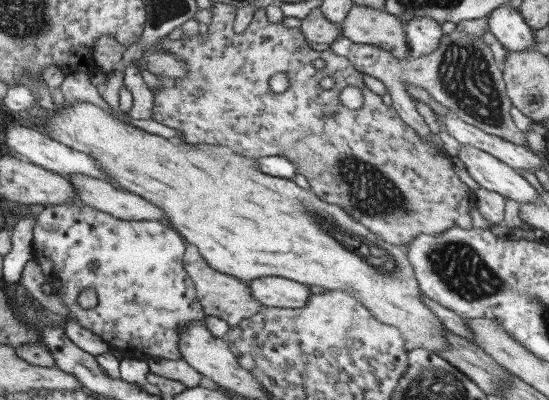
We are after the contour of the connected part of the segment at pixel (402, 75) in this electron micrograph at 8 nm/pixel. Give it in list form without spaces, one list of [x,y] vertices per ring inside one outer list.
[[[455,28],[451,33],[442,36],[437,48],[431,50],[429,54],[408,59],[395,59],[387,51],[383,51],[381,47],[352,43],[342,35],[329,45],[329,50],[335,55],[346,57],[361,74],[371,75],[381,81],[386,93],[391,98],[392,108],[396,111],[399,119],[407,127],[411,127],[417,137],[421,137],[432,147],[435,146],[438,152],[441,146],[434,144],[427,138],[429,137],[429,128],[416,111],[415,102],[411,99],[411,95],[407,93],[407,83],[413,83],[413,85],[425,89],[439,105],[447,107],[452,115],[459,115],[463,123],[469,123],[469,125],[481,129],[483,133],[495,135],[495,137],[505,139],[513,145],[521,145],[521,147],[528,145],[525,141],[525,133],[515,126],[509,115],[511,103],[504,90],[499,64],[495,62],[493,53],[482,39],[471,33],[458,31]]]

